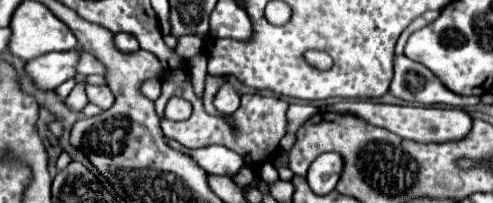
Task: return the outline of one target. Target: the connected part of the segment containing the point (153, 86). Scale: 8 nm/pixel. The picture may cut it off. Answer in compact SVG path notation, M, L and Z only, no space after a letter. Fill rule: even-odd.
M147 80L143 84L143 94L149 98L149 100L157 100L161 96L161 82L159 80Z

